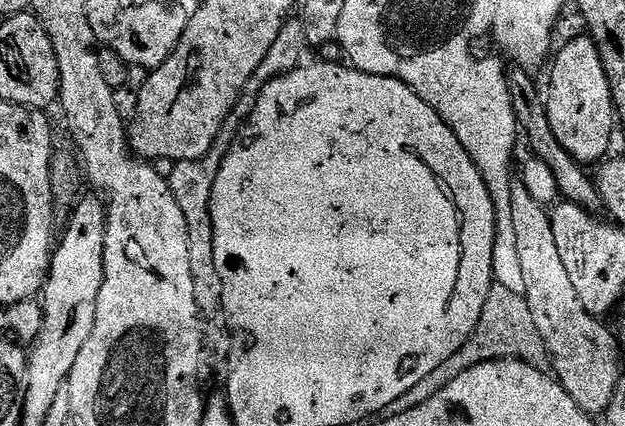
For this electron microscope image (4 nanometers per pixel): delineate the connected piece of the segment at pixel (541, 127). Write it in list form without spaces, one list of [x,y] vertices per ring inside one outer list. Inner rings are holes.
[[[511,68],[507,72],[507,87],[511,92],[511,103],[515,112],[515,119],[519,121],[519,129],[524,139],[531,141],[530,153],[536,158],[545,160],[549,168],[553,168],[553,176],[557,176],[557,188],[566,201],[577,204],[585,210],[599,212],[604,209],[602,197],[596,186],[596,179],[591,174],[587,175],[584,167],[565,148],[561,148],[561,140],[553,136],[553,128],[549,124],[547,107],[541,86],[531,79],[532,71],[527,68]]]

